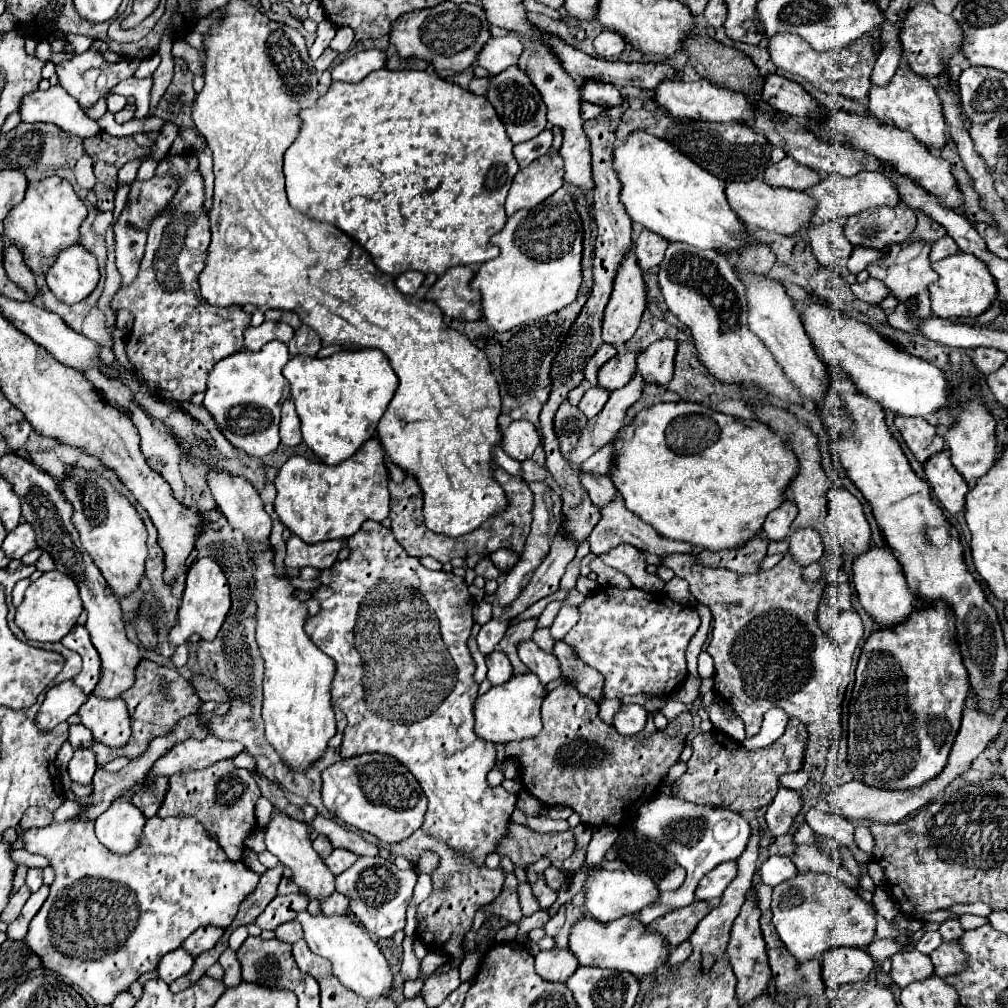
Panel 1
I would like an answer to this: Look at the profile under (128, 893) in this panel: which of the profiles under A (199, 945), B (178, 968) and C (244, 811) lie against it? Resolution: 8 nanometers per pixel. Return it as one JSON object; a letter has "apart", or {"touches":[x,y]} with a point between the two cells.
{"A":{"touches":[201,927]},"B":{"touches":[164,954]},"C":{"touches":[183,815]}}

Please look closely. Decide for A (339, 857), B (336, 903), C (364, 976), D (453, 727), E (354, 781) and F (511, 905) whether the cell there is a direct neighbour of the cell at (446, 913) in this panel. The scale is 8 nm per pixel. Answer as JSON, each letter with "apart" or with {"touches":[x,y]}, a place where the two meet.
{"A":"apart","B":"apart","C":"apart","D":{"touches":[451,849]},"E":{"touches":[405,837]},"F":{"touches":[501,888]}}

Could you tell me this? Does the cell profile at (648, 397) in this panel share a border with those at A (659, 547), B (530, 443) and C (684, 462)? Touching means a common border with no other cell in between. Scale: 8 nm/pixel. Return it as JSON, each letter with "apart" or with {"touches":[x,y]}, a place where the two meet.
{"A":"apart","B":"apart","C":{"touches":[665,402]}}

